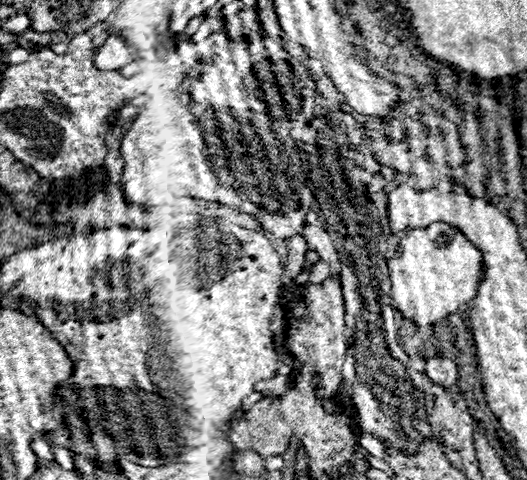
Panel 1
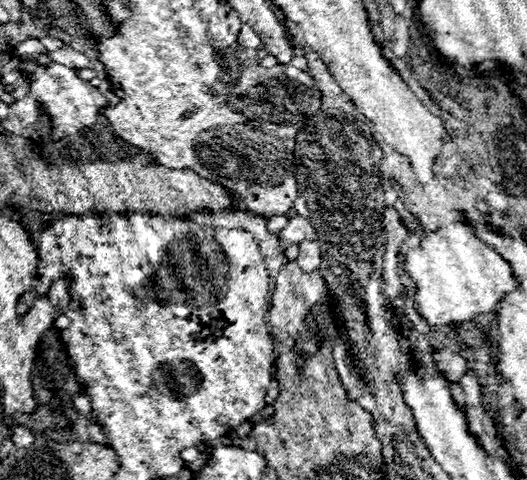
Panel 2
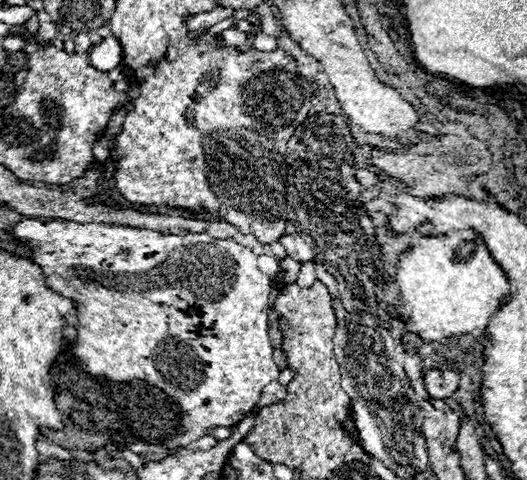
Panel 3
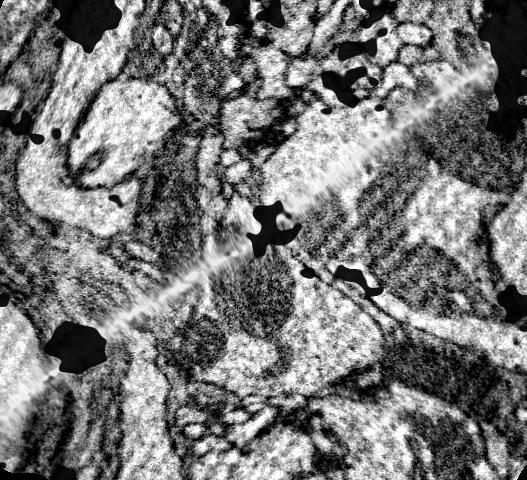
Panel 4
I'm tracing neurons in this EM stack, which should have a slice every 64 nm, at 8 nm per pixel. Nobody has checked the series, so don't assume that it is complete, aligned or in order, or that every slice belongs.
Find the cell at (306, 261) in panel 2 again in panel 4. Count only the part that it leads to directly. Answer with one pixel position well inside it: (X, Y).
(229, 156)

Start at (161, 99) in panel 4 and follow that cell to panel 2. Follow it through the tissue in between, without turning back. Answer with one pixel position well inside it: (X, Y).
(457, 274)

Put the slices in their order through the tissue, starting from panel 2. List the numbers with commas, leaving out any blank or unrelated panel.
2, 3, 1, 4

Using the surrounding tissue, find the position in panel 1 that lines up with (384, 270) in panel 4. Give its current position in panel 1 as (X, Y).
(134, 269)

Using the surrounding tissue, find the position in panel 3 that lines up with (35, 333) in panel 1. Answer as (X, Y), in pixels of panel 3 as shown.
(37, 288)

